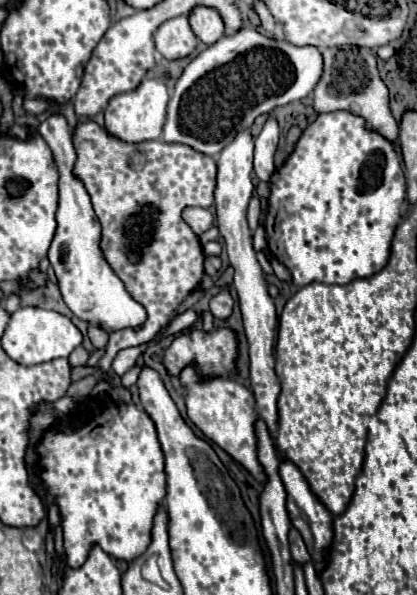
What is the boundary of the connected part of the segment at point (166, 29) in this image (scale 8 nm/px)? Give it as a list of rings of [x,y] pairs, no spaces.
[[[177,16],[171,20],[165,20],[153,34],[155,48],[167,58],[177,60],[191,54],[197,46],[195,34],[191,34],[191,26],[187,22],[187,16]]]

